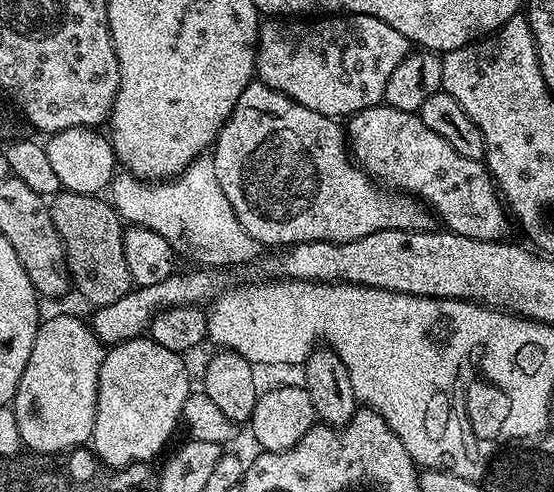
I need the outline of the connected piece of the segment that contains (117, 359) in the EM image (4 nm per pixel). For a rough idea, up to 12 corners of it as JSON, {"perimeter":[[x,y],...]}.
{"perimeter":[[124,339],[99,369],[92,450],[153,461],[191,394],[178,352]]}

